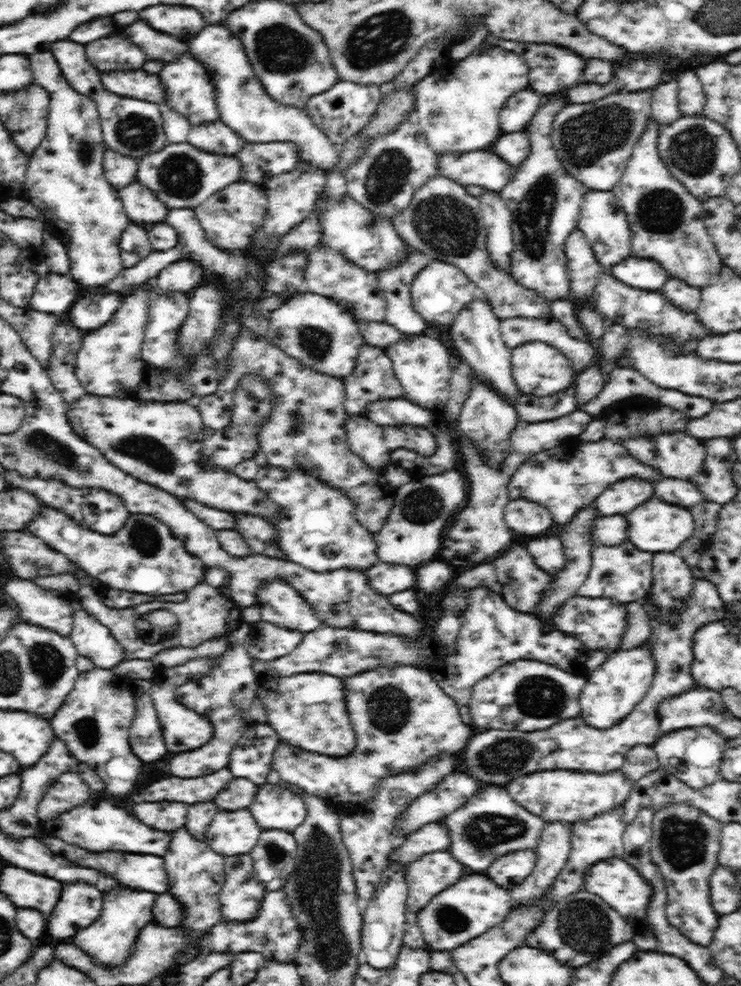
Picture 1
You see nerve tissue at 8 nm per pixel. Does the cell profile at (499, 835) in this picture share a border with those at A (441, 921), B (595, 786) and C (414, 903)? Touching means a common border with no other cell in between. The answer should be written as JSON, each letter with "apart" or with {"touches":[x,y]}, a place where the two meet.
{"A":{"touches":[476,872]},"B":{"touches":[522,806]},"C":{"touches":[458,860]}}

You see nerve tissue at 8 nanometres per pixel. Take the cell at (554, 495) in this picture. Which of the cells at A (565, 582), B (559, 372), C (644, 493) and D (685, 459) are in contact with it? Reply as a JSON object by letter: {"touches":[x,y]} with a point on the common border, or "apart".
{"A":{"touches":[576,513]},"B":"apart","C":{"touches":[624,478]},"D":{"touches":[638,459]}}

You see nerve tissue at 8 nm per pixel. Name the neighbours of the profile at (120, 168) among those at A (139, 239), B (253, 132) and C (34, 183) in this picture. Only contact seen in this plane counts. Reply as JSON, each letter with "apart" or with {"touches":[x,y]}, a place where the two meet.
{"A":"apart","B":"apart","C":{"touches":[103,171]}}

